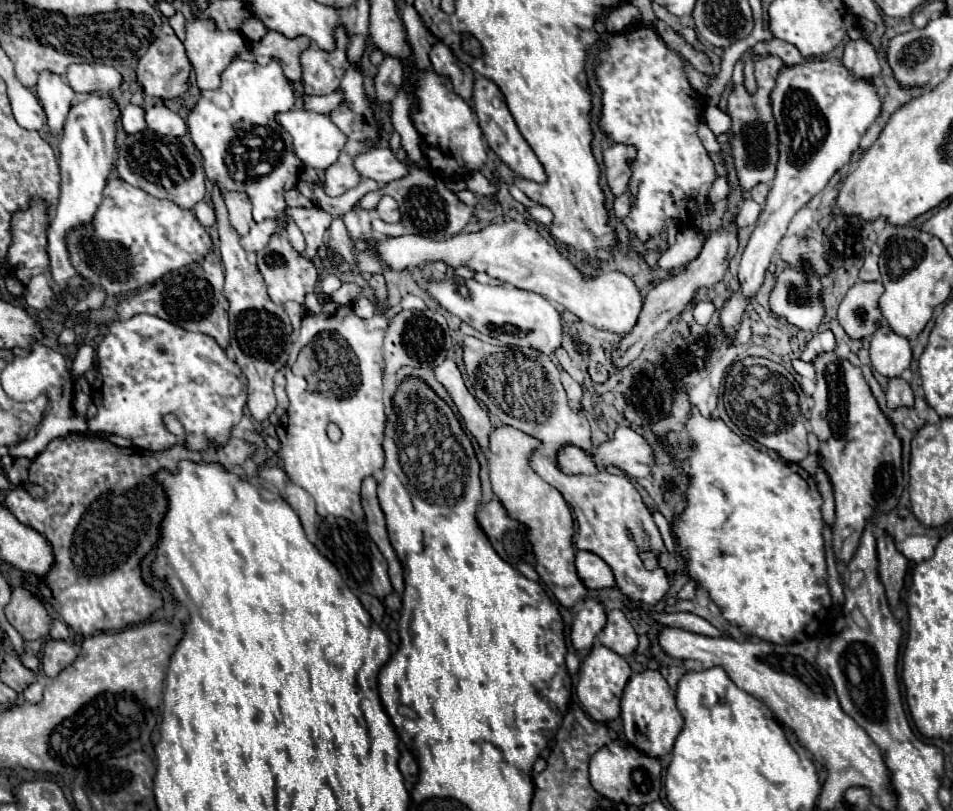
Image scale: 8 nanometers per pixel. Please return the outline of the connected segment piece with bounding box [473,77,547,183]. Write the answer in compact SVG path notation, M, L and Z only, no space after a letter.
M479 77L475 79L475 91L473 91L473 109L479 117L479 125L481 125L481 131L489 143L489 147L499 155L499 159L503 163L507 163L515 175L521 175L521 177L527 177L531 181L547 181L547 175L543 173L543 165L539 165L533 149L527 145L527 141L523 139L521 131L517 129L517 123L513 119L513 115L509 113L507 109L507 103L505 103L505 97L501 93L501 89L487 77Z

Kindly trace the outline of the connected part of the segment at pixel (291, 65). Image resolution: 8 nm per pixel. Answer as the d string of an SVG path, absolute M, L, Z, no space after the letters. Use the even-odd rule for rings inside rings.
M267 31L267 35L253 47L251 53L245 55L248 61L255 63L265 63L265 61L279 61L285 77L293 83L293 81L301 81L301 63L299 57L301 53L311 45L311 41L307 37L295 37L295 39L287 39L281 33L275 31Z

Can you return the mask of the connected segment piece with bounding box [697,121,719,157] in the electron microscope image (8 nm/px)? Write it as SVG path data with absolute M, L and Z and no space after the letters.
M699 121L699 129L697 129L697 135L699 135L699 139L701 139L701 143L703 143L703 147L707 149L707 153L709 155L717 155L719 153L719 143L717 143L717 139L715 139L715 135L713 135L713 131L703 123L703 121Z

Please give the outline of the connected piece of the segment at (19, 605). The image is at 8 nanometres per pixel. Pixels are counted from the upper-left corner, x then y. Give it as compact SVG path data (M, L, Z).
M19 587L13 591L11 601L5 607L5 617L25 641L49 637L51 617L47 615L43 603L29 589Z

